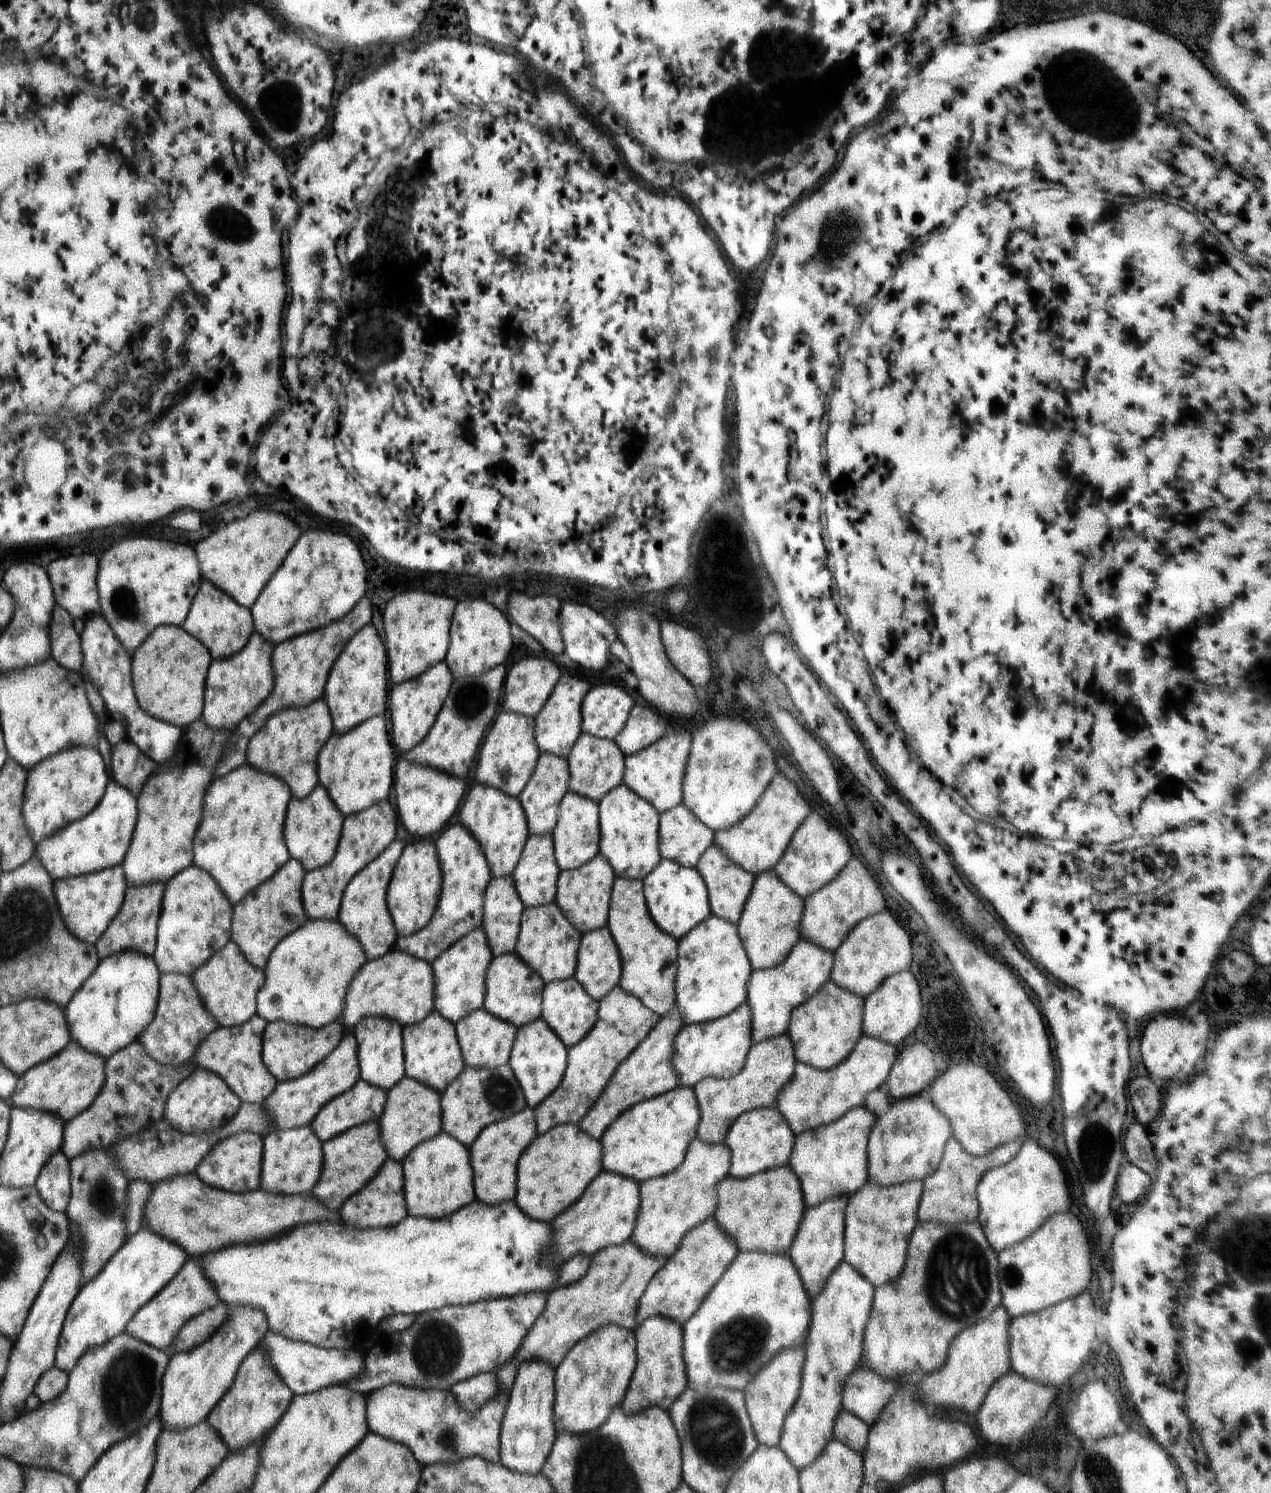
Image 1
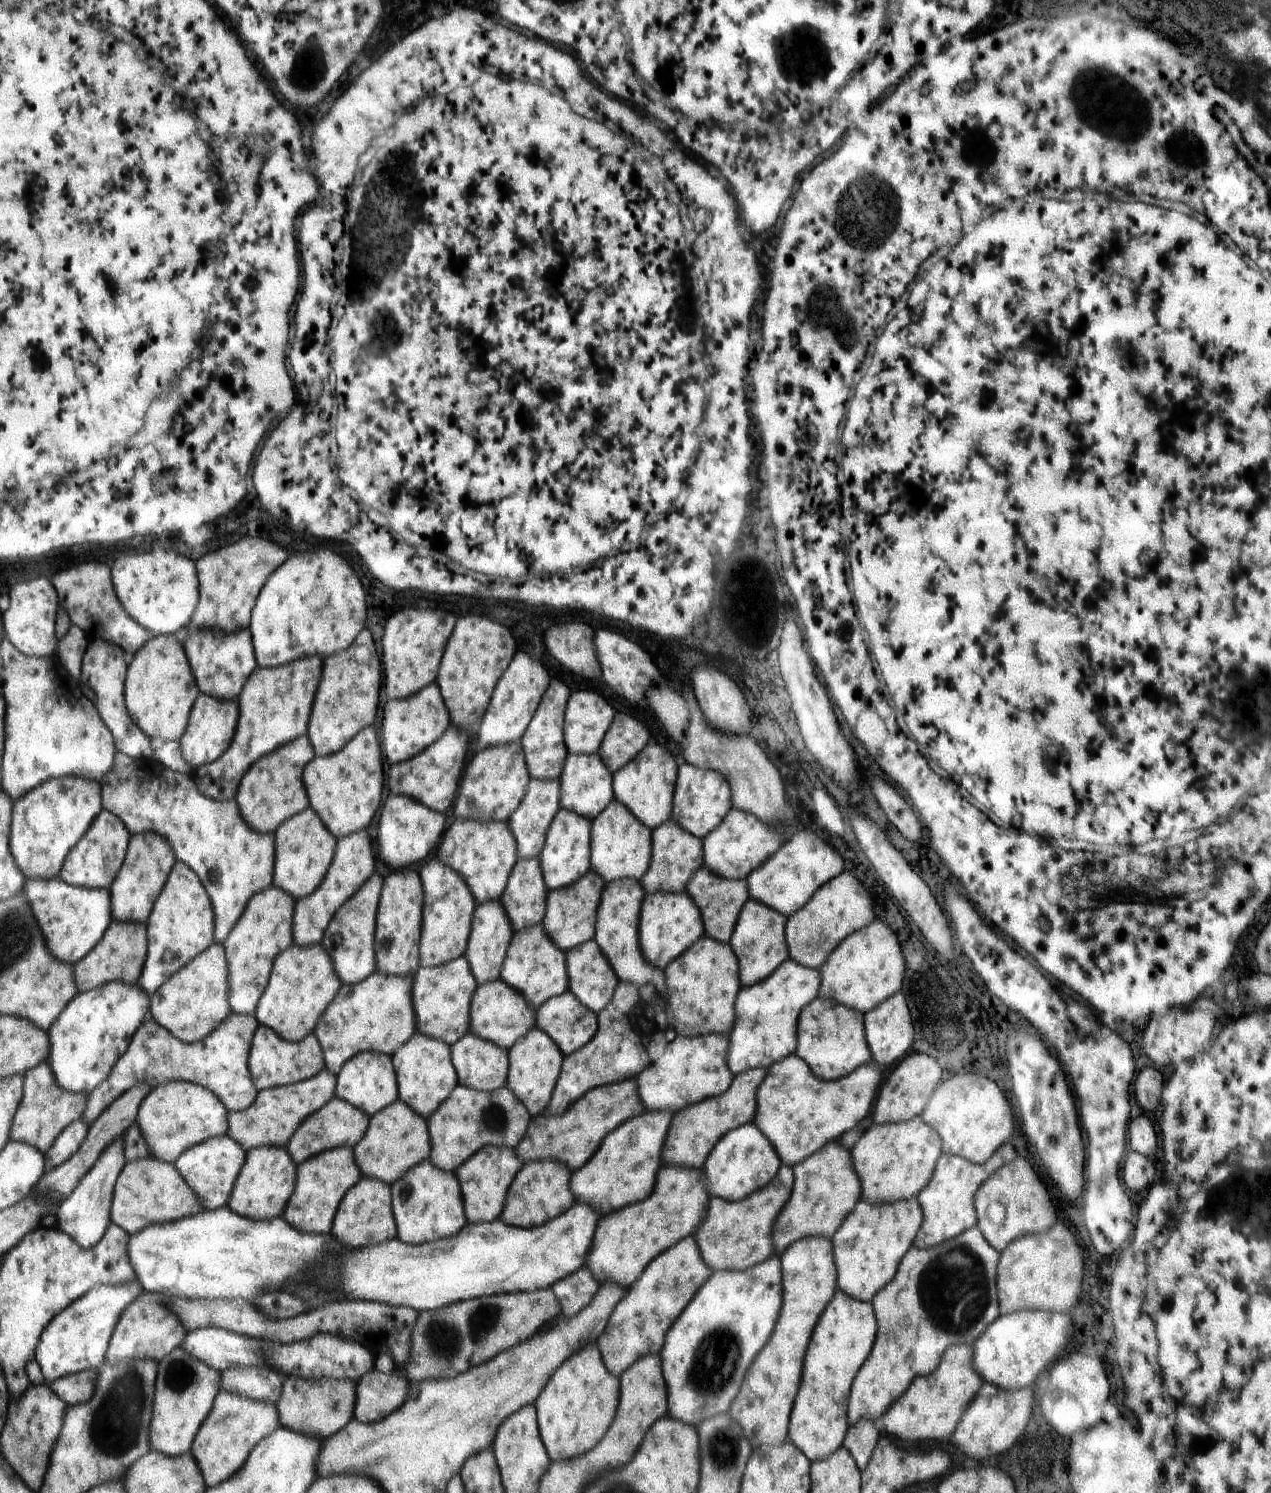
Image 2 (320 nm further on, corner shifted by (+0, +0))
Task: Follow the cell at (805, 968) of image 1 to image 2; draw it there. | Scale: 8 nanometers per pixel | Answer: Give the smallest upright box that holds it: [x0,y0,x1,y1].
[728,959,821,1075]

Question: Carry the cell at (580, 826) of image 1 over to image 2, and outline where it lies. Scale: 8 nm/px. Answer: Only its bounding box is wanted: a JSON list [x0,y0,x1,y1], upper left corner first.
[539,807,592,891]

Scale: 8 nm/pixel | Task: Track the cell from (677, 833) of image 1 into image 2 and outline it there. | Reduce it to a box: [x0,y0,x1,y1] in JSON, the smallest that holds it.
[640,820,704,893]

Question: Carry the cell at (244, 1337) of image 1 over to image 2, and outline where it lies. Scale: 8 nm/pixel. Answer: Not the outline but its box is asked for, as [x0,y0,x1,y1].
[149,1346,221,1457]

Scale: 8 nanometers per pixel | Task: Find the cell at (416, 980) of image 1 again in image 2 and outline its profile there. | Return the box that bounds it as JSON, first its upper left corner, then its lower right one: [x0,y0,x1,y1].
[312,971,417,1075]

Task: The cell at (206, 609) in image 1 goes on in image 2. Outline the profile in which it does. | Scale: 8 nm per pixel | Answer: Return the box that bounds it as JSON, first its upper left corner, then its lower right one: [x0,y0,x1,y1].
[184,629,257,701]

